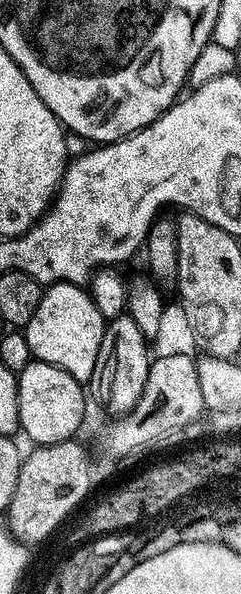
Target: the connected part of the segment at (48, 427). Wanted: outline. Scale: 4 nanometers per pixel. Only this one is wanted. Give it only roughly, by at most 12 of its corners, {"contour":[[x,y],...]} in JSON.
{"contour":[[34,360],[19,374],[21,429],[34,446],[82,432],[82,382]]}

